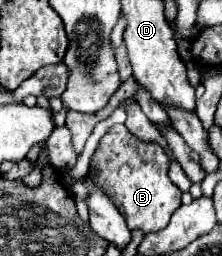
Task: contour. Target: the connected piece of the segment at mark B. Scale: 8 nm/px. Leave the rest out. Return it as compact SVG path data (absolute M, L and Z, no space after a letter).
M114 125L100 139L90 163L96 169L96 183L120 209L128 229L140 229L144 233L160 231L168 225L170 215L180 207L182 191L168 179L168 157L164 149L158 143L138 139L126 129L126 125Z

